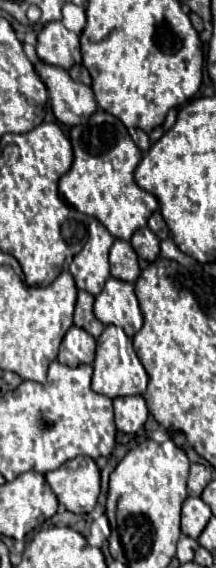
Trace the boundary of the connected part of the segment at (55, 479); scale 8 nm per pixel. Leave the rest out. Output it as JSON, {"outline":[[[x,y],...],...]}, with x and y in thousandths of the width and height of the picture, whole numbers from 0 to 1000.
{"outline":[[[361,803],[278,824],[213,831],[213,849],[306,898],[352,905],[426,901],[463,870],[463,827],[426,806]]]}

